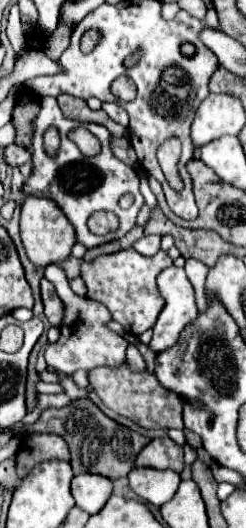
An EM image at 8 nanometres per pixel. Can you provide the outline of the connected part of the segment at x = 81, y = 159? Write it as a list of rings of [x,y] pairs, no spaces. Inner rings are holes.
[[[43,97],[41,99],[41,111],[39,115],[35,117],[35,135],[33,135],[33,173],[31,177],[27,179],[27,183],[23,185],[23,191],[25,195],[43,195],[43,197],[49,197],[53,201],[59,203],[59,207],[63,209],[63,213],[67,215],[67,219],[73,223],[75,231],[77,231],[77,241],[83,243],[85,247],[99,247],[103,243],[109,243],[113,239],[121,239],[123,235],[127,235],[133,225],[135,225],[135,219],[137,219],[137,213],[141,211],[145,199],[139,191],[139,175],[135,173],[133,167],[125,165],[123,161],[119,161],[115,155],[111,155],[111,145],[109,145],[109,131],[103,127],[103,125],[97,125],[97,123],[83,123],[85,129],[89,129],[99,141],[101,141],[101,151],[95,155],[95,157],[85,157],[77,145],[67,137],[67,133],[75,127],[79,127],[77,121],[71,121],[67,119],[55,97]],[[49,127],[55,127],[59,131],[59,137],[61,137],[61,145],[57,149],[57,155],[51,157],[47,155],[45,147],[43,147],[43,133],[49,129]],[[123,193],[133,193],[135,195],[135,203],[129,207],[129,209],[121,209],[119,207],[119,197]],[[99,209],[109,209],[113,213],[119,215],[121,219],[121,227],[119,231],[115,233],[109,233],[105,237],[99,237],[99,235],[93,235],[89,229],[87,229],[87,219],[93,211],[99,211]]]

